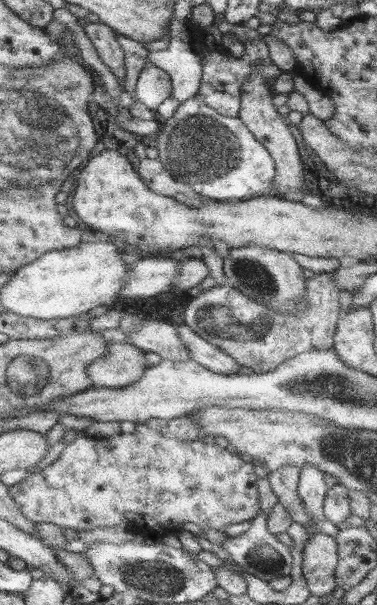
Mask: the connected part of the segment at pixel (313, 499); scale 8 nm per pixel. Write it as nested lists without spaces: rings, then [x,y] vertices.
[[[313,464],[300,468],[297,493],[302,499],[305,511],[311,516],[313,523],[307,527],[308,536],[318,532],[335,537],[338,528],[330,522],[323,513],[323,504],[328,490],[324,481],[324,472],[318,470]]]

